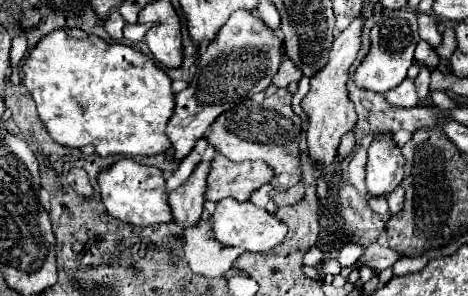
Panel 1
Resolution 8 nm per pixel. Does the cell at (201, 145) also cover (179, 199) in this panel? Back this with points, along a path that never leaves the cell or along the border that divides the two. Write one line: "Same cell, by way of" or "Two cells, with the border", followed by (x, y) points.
Two cells, with the border (169, 191), (181, 186), (181, 183), (184, 183), (185, 179), (190, 177), (194, 168), (203, 159)

